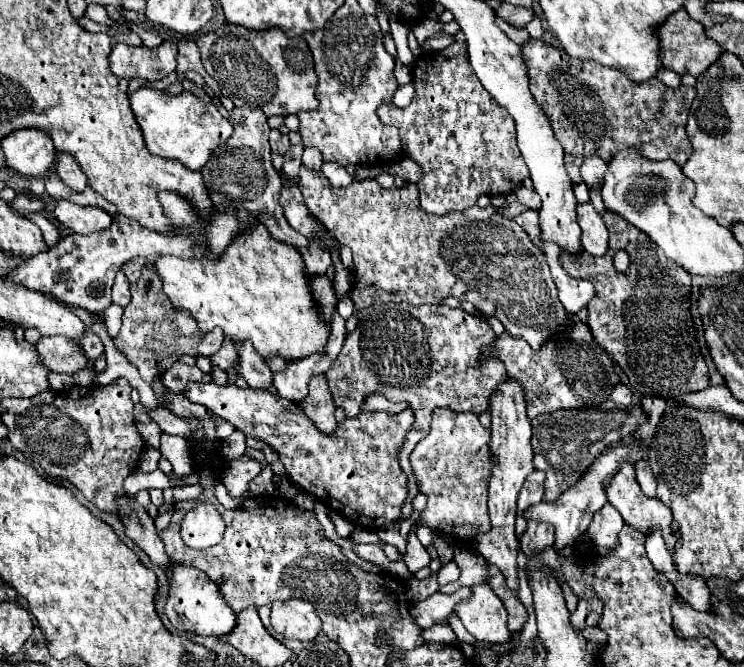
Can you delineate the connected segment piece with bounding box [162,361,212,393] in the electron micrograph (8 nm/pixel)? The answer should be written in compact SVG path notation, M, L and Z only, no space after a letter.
M176 361L176 363L162 375L162 381L164 381L164 385L168 385L170 389L176 389L178 393L184 393L184 385L186 385L188 381L211 382L212 376L202 373L196 365L194 365L194 367L188 367L188 365Z

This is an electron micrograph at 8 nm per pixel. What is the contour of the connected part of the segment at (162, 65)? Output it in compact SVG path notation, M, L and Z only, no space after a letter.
M166 39L160 47L130 47L118 43L112 47L108 61L110 71L116 79L146 79L158 81L176 71L176 55L178 47L172 39Z

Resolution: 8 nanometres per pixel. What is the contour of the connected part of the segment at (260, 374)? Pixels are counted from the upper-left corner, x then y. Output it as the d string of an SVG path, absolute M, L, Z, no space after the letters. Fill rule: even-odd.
M240 345L240 349L236 351L240 355L238 373L248 381L248 387L268 389L272 385L272 369L256 353L256 349L252 349L252 345Z

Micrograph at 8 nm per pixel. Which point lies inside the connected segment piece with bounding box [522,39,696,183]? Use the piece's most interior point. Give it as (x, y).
(594, 110)

